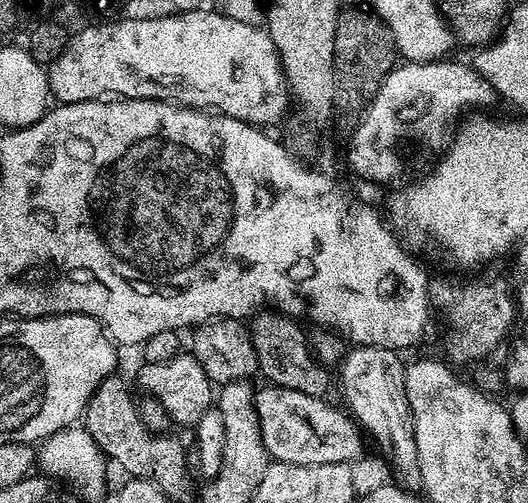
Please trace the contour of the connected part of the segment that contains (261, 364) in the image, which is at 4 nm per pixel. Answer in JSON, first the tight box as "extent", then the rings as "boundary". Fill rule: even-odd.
{"extent":[250,309,334,399],"boundary":[[[275,309],[261,310],[256,317],[257,319],[250,323],[250,330],[259,374],[264,374],[268,378],[265,380],[273,387],[294,389],[314,399],[324,399],[332,383],[334,387],[334,379],[333,376],[332,379],[328,376],[329,368],[314,354],[310,335],[308,339],[307,333],[300,328],[303,326],[293,319],[291,314]]]}

